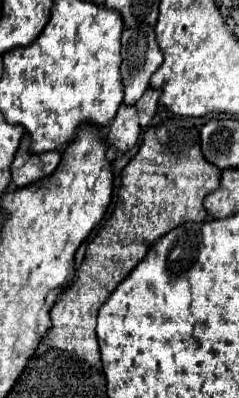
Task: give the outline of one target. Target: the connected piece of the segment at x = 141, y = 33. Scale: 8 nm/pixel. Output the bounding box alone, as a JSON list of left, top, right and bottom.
[122,27,162,105]

